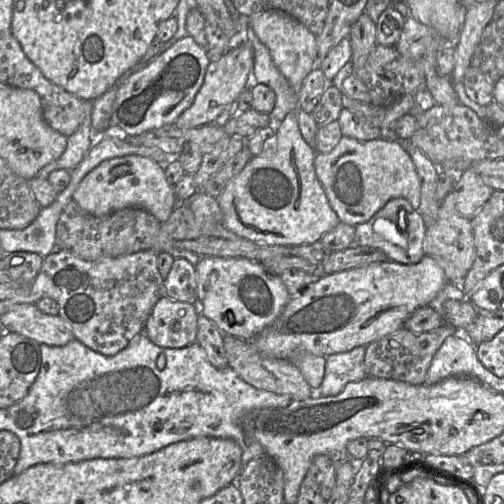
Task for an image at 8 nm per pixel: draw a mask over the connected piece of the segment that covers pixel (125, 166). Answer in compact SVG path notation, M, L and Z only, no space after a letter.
M134 154L101 162L83 178L72 200L96 217L125 208L141 208L150 212L160 223L167 221L176 207L173 185L168 183L164 169L151 158Z

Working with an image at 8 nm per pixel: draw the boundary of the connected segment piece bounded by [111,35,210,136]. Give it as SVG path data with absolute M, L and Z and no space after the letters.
M186 35L178 40L124 81L117 91L113 104L111 128L118 134L135 136L174 124L193 104L204 82L209 64L210 60L205 50L191 36Z

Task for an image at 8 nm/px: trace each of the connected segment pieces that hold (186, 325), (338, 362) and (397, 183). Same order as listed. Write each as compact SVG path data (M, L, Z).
M162 295L152 308L143 332L163 348L183 348L196 342L198 303L174 301Z
M358 346L347 352L328 355L323 381L314 390L315 393L320 396L335 396L346 384L366 378L365 352L366 346Z
M342 135L331 152L316 154L314 168L330 206L345 224L356 226L369 221L394 198L405 198L415 210L420 206L420 178L400 141L385 138L359 141Z

